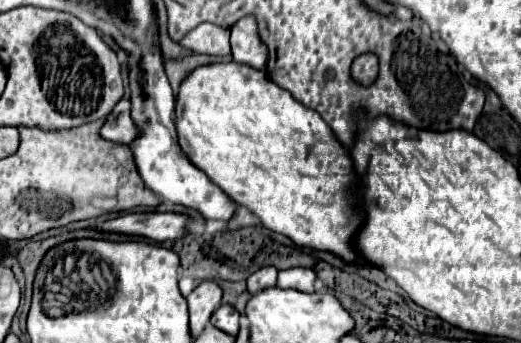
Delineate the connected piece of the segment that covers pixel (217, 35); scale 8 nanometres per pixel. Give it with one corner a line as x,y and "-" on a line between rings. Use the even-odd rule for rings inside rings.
205,22
190,31
181,41
183,47
195,53
229,55
229,29

